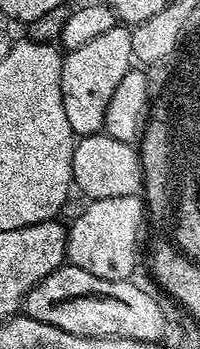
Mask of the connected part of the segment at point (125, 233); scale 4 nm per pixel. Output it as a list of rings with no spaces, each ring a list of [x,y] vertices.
[[[141,194],[114,196],[87,202],[87,207],[69,224],[65,258],[101,279],[129,280],[138,255],[138,230],[142,227],[144,199]]]

